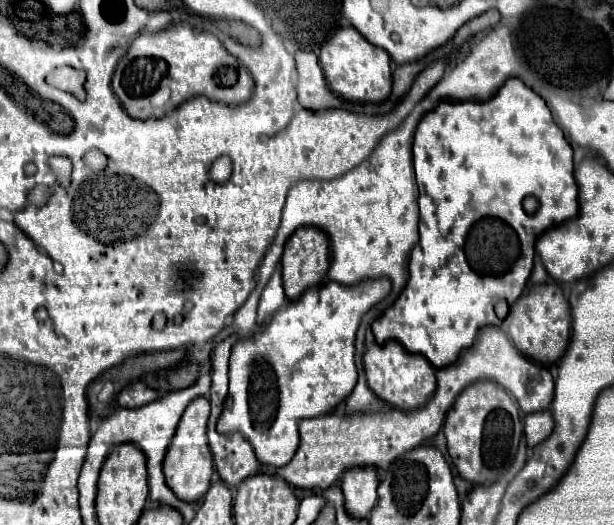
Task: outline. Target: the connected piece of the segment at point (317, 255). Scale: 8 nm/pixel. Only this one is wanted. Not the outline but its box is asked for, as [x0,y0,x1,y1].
[282,227,328,301]

